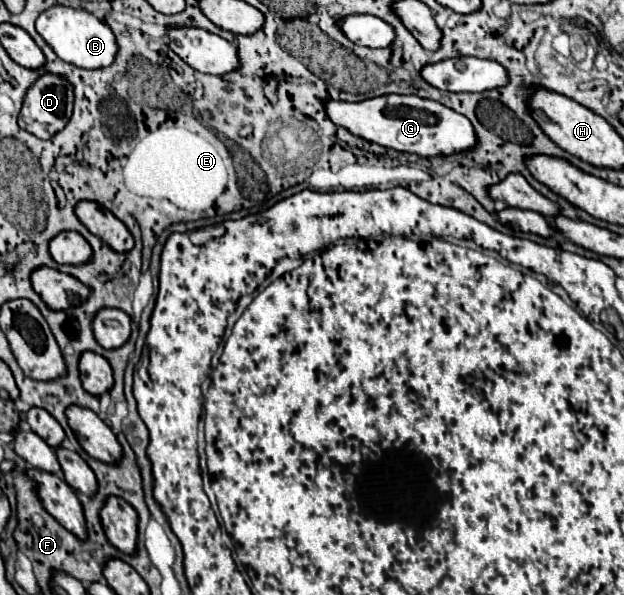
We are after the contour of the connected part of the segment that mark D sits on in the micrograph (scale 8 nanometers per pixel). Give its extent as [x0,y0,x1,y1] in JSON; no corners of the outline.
[18,73,74,139]

